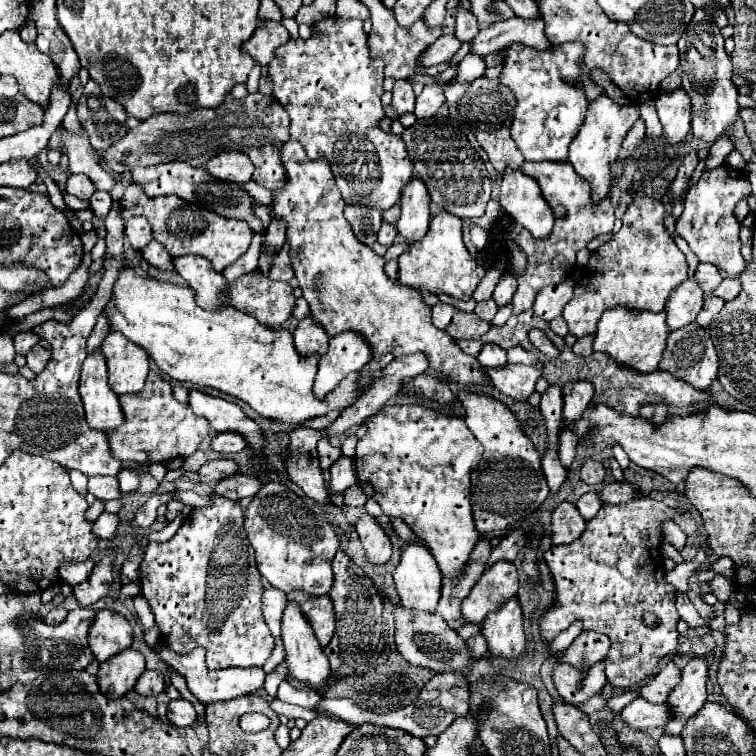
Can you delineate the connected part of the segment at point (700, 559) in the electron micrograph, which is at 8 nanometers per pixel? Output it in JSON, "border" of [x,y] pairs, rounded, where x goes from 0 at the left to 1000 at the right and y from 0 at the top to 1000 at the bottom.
{"border":[[[925,729],[917,742],[898,745],[890,755],[882,755],[885,771],[893,774],[898,784],[906,784],[906,787],[909,787],[909,784],[911,784],[911,763],[914,763],[914,761],[922,755],[922,750],[925,750],[927,745],[933,745],[933,742],[938,742],[935,731],[933,731],[933,729]]]}

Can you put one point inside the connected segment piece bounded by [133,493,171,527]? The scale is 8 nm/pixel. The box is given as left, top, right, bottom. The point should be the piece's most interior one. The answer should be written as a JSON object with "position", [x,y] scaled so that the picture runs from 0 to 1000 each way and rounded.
{"position":[194,679]}

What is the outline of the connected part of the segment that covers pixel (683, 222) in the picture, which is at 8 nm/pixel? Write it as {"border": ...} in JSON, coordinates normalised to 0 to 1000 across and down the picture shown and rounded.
{"border":[[[956,216],[954,221],[933,226],[925,242],[909,253],[906,276],[896,290],[896,308],[911,321],[914,332],[925,340],[925,345],[943,348],[956,366],[972,366],[985,356],[978,319],[980,295],[972,287],[972,274],[983,261],[991,258],[993,242],[988,231]]]}

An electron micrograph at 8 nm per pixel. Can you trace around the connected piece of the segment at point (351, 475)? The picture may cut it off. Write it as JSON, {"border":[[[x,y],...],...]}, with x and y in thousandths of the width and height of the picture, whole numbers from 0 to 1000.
{"border":[[[448,604],[438,615],[438,647],[446,652],[454,652],[459,644],[472,639],[472,623],[464,604]]]}

